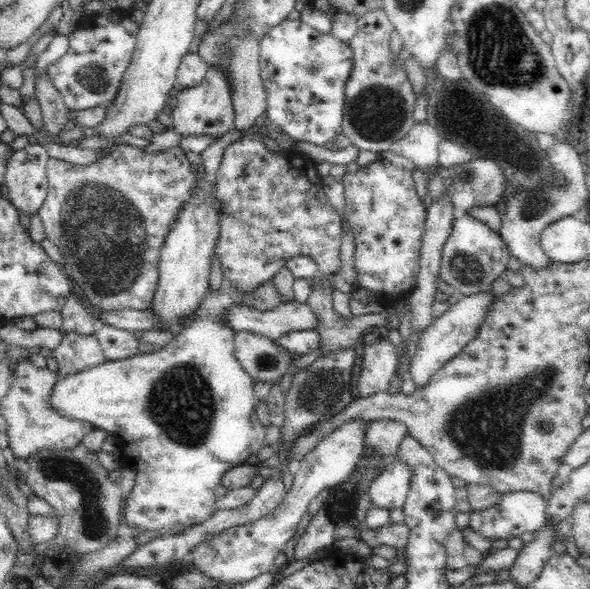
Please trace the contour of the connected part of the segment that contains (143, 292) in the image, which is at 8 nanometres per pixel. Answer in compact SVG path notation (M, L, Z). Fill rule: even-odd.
M126 143L112 148L109 156L89 166L74 166L65 160L50 158L46 170L48 193L38 214L45 224L46 236L62 254L70 279L81 286L93 304L93 310L98 313L147 310L152 308L158 285L159 252L174 224L177 208L189 200L189 192L198 182L198 174L178 146L153 156Z

